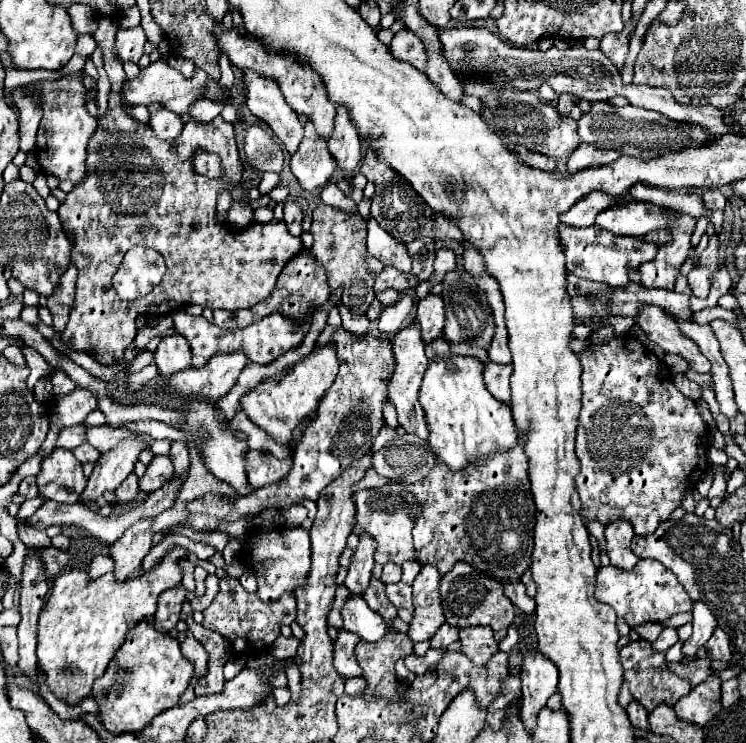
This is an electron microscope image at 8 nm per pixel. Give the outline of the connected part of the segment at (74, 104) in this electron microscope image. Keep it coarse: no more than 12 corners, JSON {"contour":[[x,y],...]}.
{"contour":[[80,74],[38,82],[36,160],[80,184],[96,118]]}

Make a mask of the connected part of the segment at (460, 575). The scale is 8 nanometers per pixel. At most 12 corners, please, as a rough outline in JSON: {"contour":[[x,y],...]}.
{"contour":[[458,562],[440,584],[446,622],[504,640],[514,604],[492,576]]}

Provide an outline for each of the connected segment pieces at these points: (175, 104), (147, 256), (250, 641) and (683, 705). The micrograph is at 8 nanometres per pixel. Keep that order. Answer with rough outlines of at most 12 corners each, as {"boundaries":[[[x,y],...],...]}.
{"boundaries":[[[158,60],[120,88],[122,104],[160,102],[186,114],[224,90],[196,70],[192,80]],[[156,250],[126,252],[114,288],[136,300],[160,284],[166,264]],[[222,578],[204,628],[239,655],[266,653],[296,598],[265,603],[236,578]],[[718,676],[694,686],[674,712],[706,726],[720,710]]]}

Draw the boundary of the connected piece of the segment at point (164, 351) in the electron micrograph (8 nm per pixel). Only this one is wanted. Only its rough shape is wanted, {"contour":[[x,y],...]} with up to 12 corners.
{"contour":[[164,336],[154,350],[160,376],[190,366],[192,352],[184,336]]}

